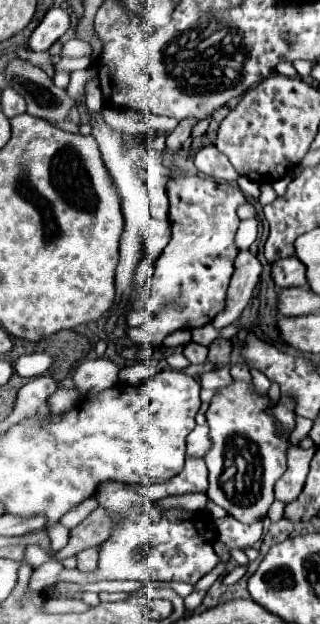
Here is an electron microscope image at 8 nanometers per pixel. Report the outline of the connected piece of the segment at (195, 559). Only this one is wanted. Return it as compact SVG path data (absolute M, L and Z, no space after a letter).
M186 457L184 469L166 483L160 485L126 485L118 481L106 481L98 487L96 499L100 507L108 509L118 517L118 525L108 541L100 547L100 561L94 573L80 573L78 569L66 569L60 561L46 561L30 579L30 591L38 593L58 581L72 581L72 583L90 583L100 579L136 579L144 583L154 581L184 581L196 583L206 573L210 573L218 563L220 555L214 551L212 531L202 525L196 517L184 515L200 515L200 513L186 513L182 509L160 509L156 505L158 499L168 495L182 495L182 493L202 493L208 485L208 469L206 463L198 457Z

